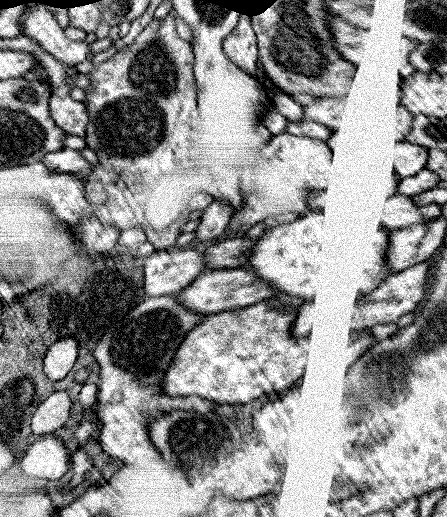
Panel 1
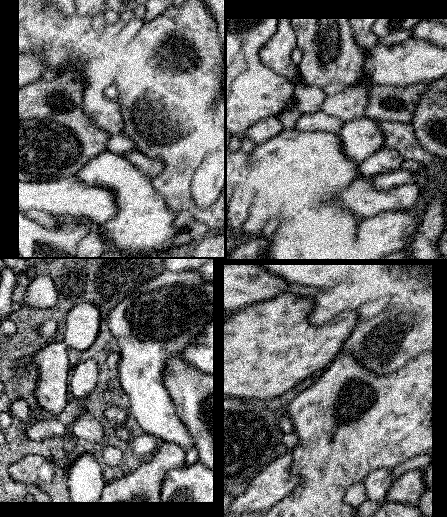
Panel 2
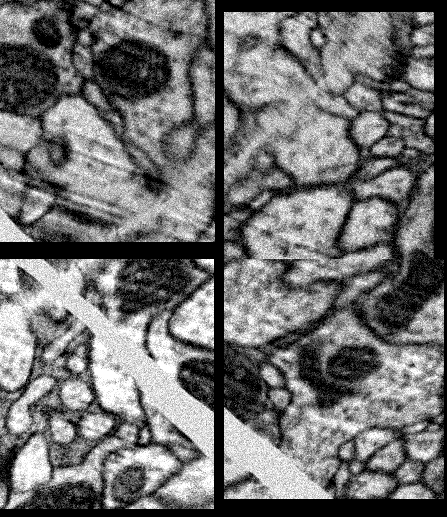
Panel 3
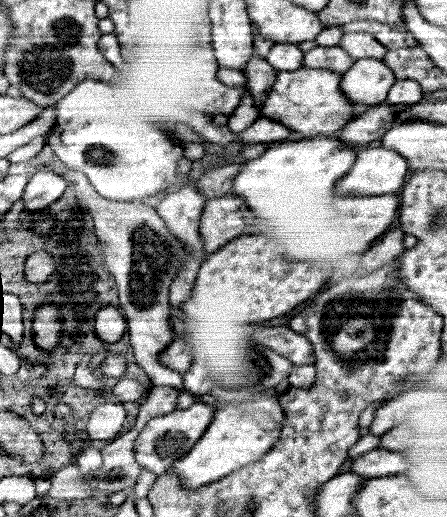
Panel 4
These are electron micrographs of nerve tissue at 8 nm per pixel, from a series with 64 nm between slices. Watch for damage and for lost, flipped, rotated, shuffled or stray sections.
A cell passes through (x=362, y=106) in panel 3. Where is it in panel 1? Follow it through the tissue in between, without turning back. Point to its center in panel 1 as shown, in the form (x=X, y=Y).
(x=336, y=114)

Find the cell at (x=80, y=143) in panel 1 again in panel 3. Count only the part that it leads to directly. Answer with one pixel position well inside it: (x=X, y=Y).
(x=93, y=93)

